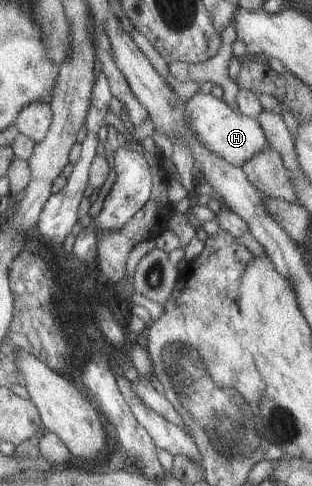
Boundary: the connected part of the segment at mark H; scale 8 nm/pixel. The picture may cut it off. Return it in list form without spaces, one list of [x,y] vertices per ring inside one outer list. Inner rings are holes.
[[[195,92],[192,97],[182,99],[182,106],[187,125],[200,144],[228,164],[241,167],[244,161],[269,148],[258,121],[255,118],[242,116],[234,106],[230,107],[221,98]]]

